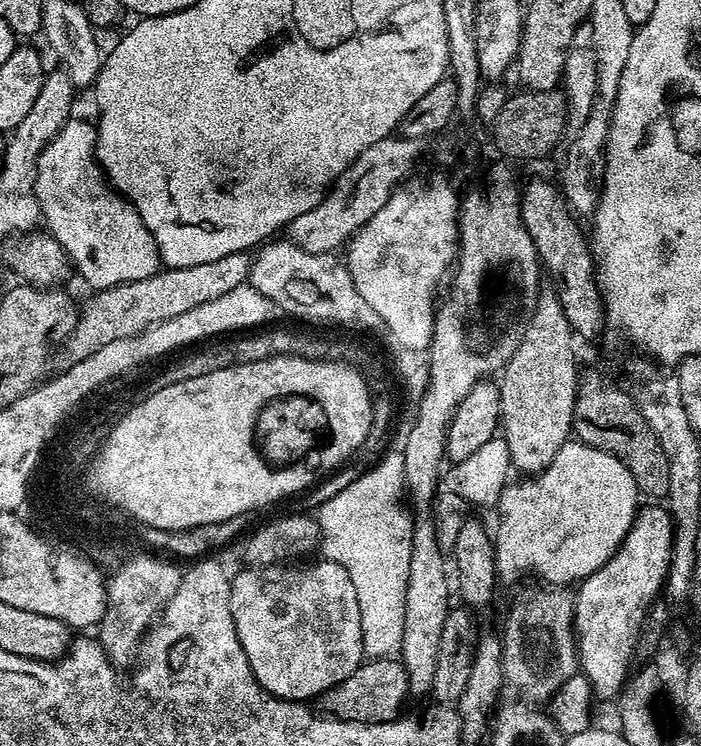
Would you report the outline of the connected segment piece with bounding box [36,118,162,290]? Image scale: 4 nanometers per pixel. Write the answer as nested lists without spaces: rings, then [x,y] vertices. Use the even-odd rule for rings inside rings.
[[[69,118],[60,132],[44,147],[36,166],[36,197],[40,203],[40,215],[50,235],[64,247],[71,267],[80,271],[80,276],[89,284],[89,289],[99,290],[118,286],[122,282],[134,282],[150,278],[161,271],[160,251],[142,222],[138,210],[125,196],[111,187],[103,168],[96,158],[95,123]]]

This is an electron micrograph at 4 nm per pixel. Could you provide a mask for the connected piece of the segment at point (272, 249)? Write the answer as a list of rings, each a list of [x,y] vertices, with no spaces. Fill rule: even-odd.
[[[273,238],[267,241],[252,256],[250,273],[250,283],[267,296],[279,311],[281,308],[282,311],[289,312],[300,320],[309,320],[312,324],[349,324],[347,327],[352,330],[372,328],[375,324],[381,323],[380,315],[374,310],[374,306],[370,306],[366,298],[358,294],[358,286],[354,284],[354,278],[348,272],[347,263],[341,257],[339,260],[339,255],[331,252],[314,254],[298,247],[297,244],[292,243],[291,239],[280,239]]]

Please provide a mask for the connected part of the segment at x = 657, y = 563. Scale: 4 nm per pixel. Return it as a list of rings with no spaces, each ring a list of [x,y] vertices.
[[[641,507],[632,523],[627,538],[620,544],[620,549],[594,574],[579,581],[574,599],[576,602],[576,630],[578,633],[578,664],[583,675],[592,684],[593,693],[604,700],[617,695],[623,689],[630,676],[630,669],[636,655],[636,640],[648,618],[648,609],[656,603],[668,579],[668,568],[672,564],[672,534],[674,523],[667,507]]]

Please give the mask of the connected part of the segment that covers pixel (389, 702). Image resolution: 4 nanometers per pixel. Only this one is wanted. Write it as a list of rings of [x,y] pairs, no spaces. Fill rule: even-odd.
[[[372,658],[362,662],[340,684],[328,688],[322,694],[323,711],[339,720],[362,722],[363,724],[386,724],[401,715],[400,707],[410,696],[408,671],[396,658]]]

